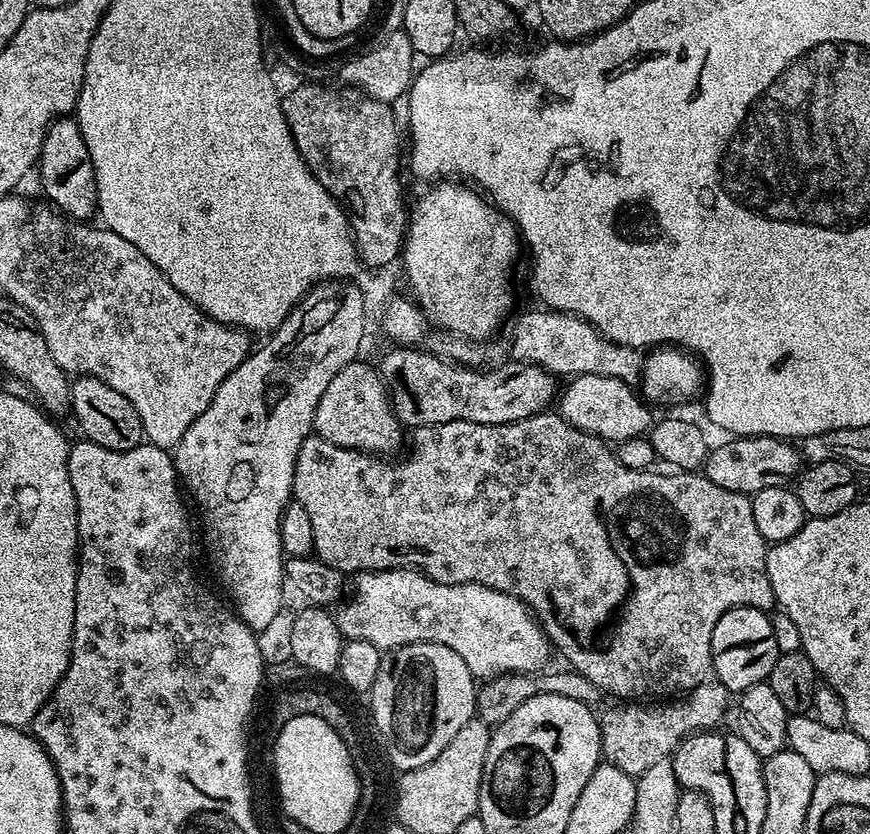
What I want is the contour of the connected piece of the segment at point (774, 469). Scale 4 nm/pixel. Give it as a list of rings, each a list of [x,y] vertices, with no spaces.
[[[737,436],[728,438],[725,444],[711,449],[704,459],[702,475],[722,490],[734,490],[751,497],[758,490],[770,490],[770,486],[785,487],[795,481],[802,471],[802,452],[795,443],[779,436]]]

